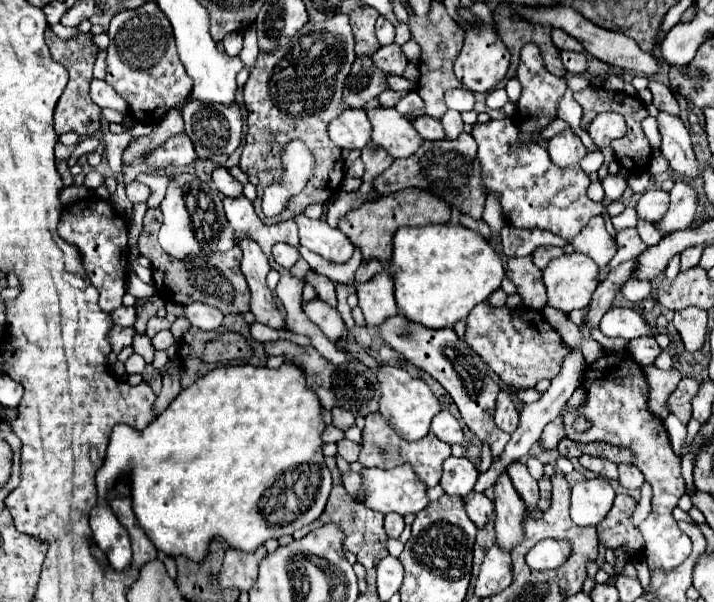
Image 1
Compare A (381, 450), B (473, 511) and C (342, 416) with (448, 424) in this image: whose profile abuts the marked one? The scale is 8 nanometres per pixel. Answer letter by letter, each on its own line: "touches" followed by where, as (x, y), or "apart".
A: touches (439, 438)
B: apart
C: apart

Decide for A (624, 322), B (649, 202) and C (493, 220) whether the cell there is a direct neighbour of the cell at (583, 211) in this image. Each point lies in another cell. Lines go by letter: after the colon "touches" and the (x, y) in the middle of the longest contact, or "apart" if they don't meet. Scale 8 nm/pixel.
A: apart
B: apart
C: touches (498, 203)

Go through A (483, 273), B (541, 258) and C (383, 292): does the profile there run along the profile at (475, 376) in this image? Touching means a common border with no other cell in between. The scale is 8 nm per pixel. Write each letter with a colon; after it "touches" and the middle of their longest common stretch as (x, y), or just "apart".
A: touches (423, 324)
B: apart
C: touches (387, 318)

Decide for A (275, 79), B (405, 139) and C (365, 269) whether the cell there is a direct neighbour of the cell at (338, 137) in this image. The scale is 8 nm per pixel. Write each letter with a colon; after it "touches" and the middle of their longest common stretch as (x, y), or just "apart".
A: touches (327, 130)
B: touches (370, 124)
C: apart

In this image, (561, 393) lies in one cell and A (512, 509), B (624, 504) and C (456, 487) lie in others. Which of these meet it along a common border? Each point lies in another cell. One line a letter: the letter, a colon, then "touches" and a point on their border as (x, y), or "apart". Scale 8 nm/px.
A: touches (497, 477)
B: apart
C: touches (475, 482)

